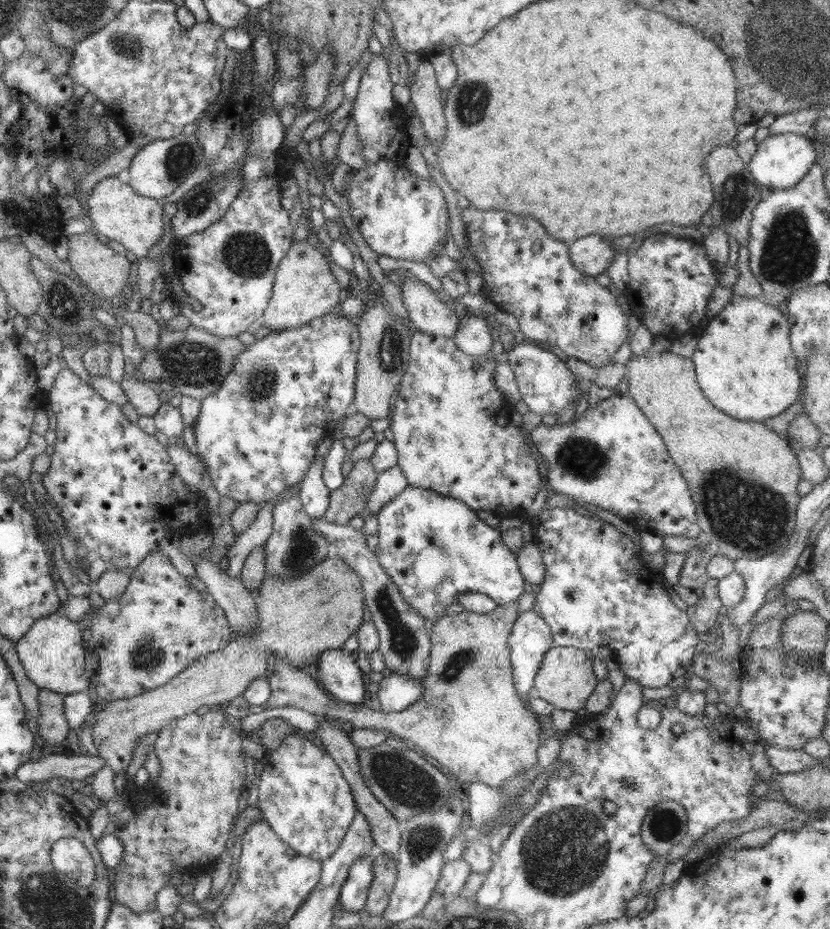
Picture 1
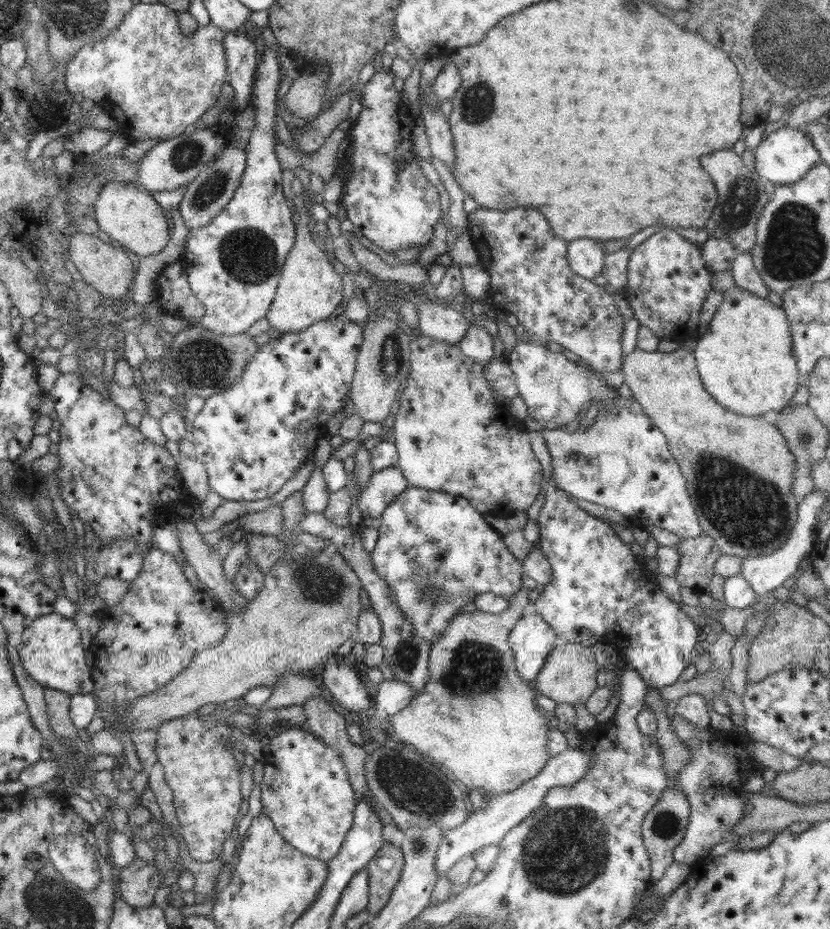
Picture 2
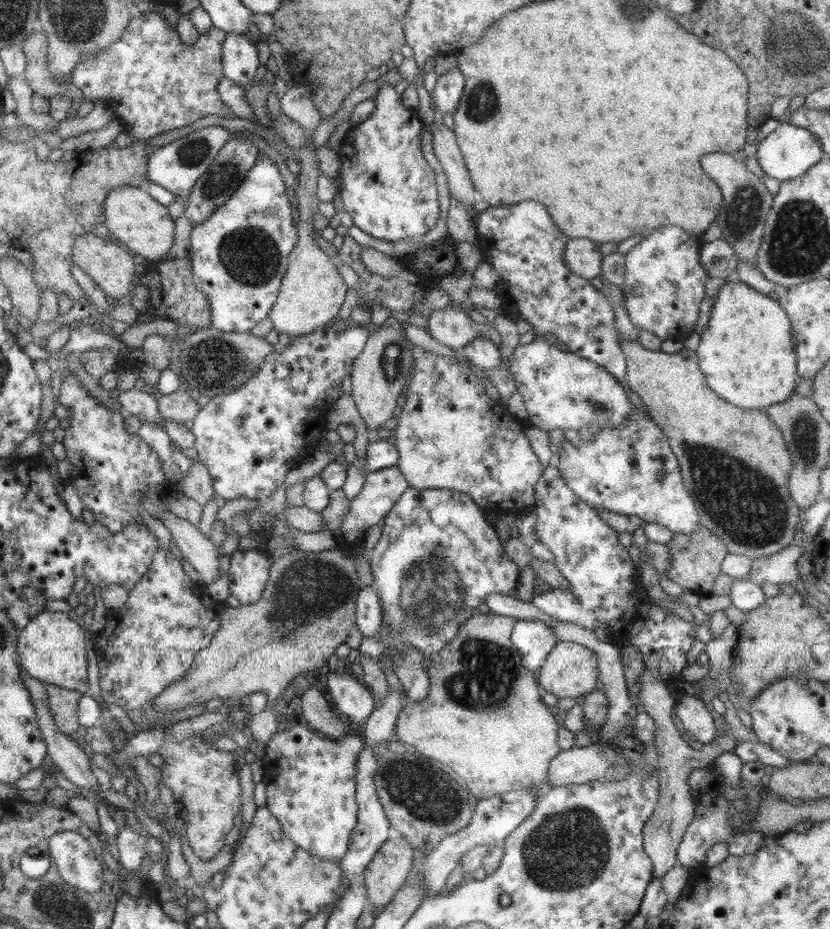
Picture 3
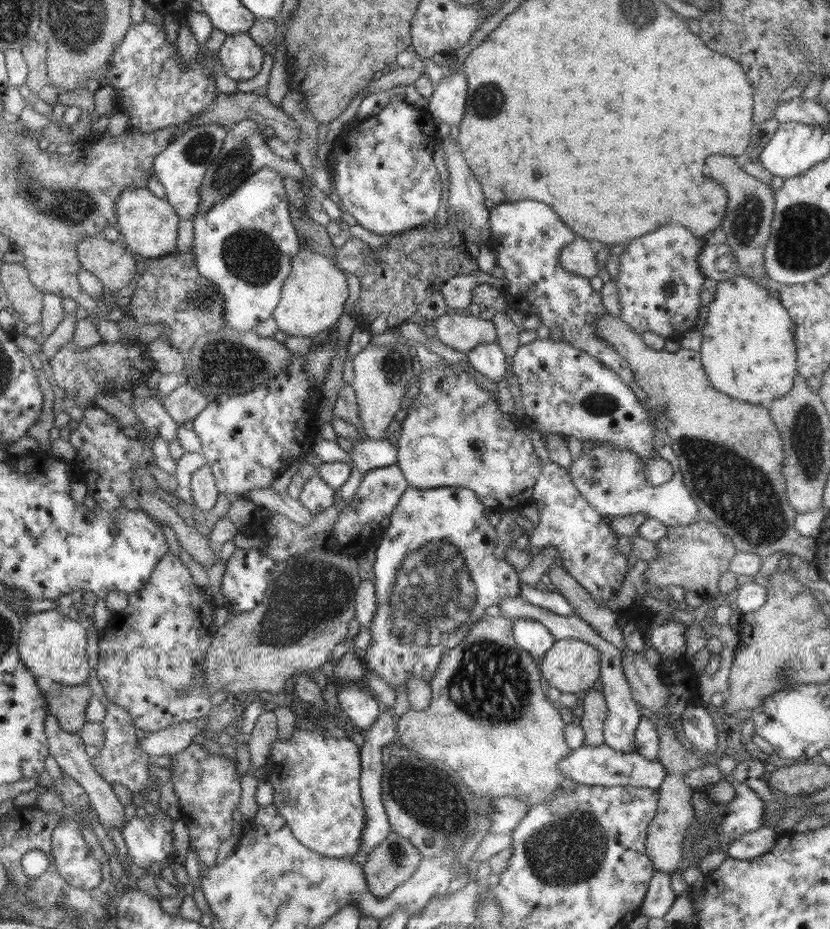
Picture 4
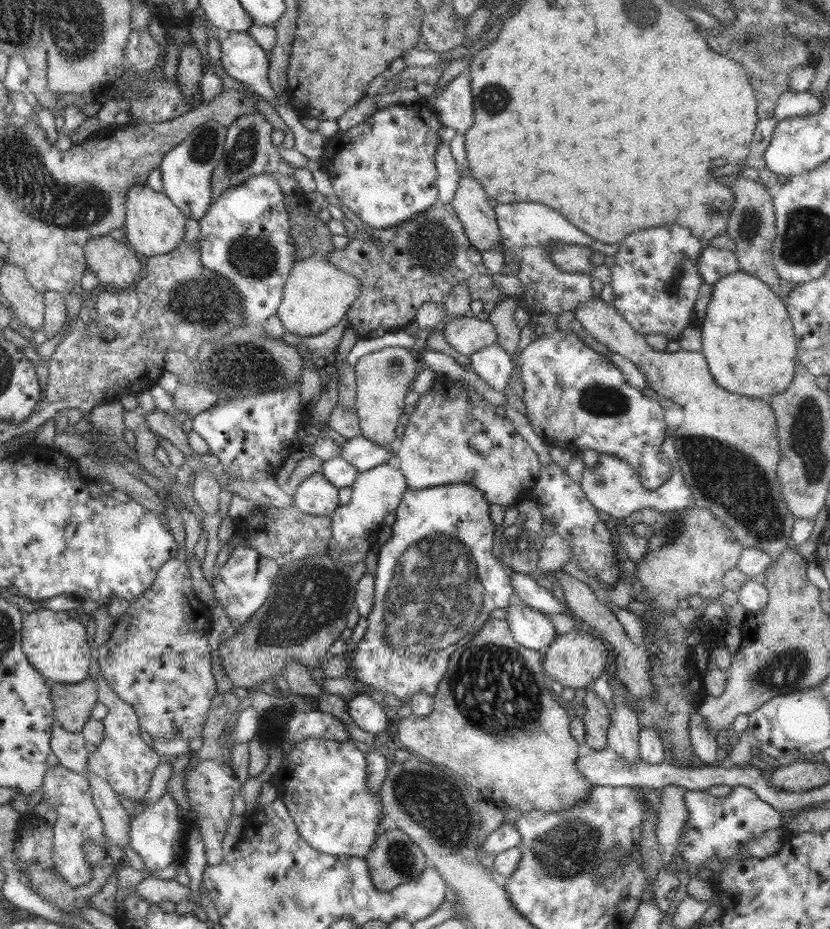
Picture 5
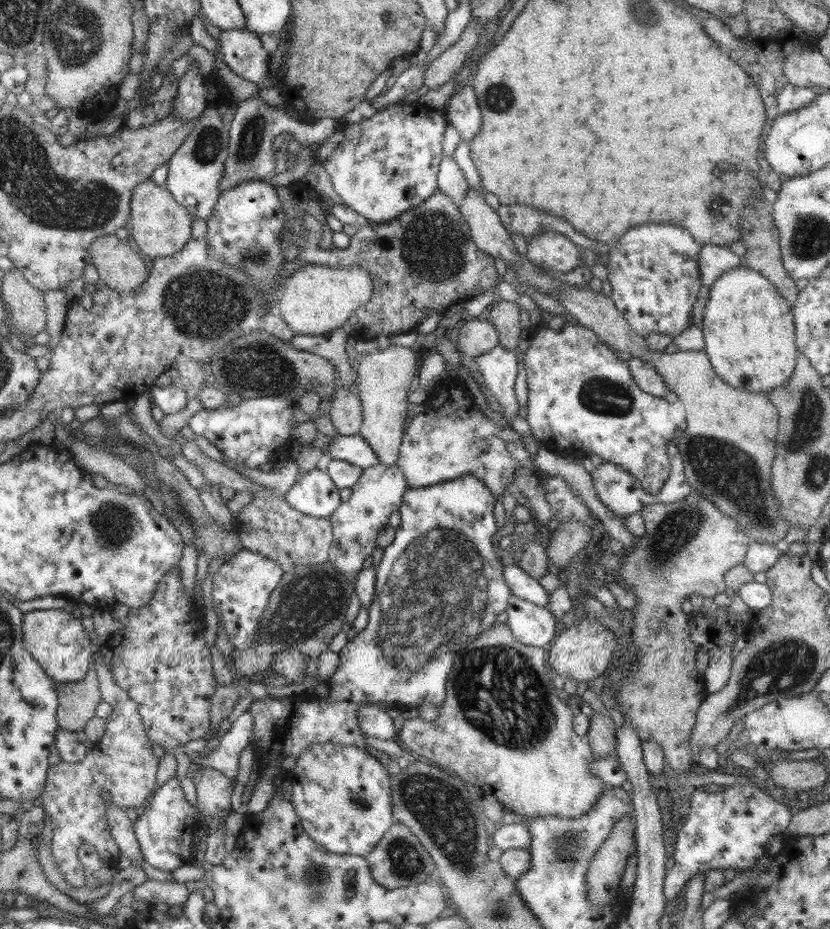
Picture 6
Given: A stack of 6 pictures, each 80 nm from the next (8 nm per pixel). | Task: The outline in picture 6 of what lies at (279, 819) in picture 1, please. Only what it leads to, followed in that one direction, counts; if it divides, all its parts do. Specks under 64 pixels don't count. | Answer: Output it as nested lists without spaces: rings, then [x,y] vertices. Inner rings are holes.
[[[326,743],[326,744],[311,744],[306,747],[297,759],[290,762],[286,771],[283,773],[283,777],[291,781],[292,792],[290,794],[290,802],[298,815],[301,826],[304,832],[314,842],[326,847],[326,850],[335,852],[340,855],[358,855],[365,857],[375,846],[378,841],[384,836],[384,833],[395,823],[392,814],[392,801],[390,796],[389,774],[386,768],[379,759],[370,755],[370,753],[355,746],[346,746],[342,743]]]

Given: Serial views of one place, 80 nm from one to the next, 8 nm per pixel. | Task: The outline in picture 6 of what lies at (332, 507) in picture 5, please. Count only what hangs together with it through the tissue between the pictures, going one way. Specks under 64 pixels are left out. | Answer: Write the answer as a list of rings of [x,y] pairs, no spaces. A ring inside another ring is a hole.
[[[314,468],[299,476],[284,498],[303,514],[328,519],[341,504],[340,492],[328,473]]]

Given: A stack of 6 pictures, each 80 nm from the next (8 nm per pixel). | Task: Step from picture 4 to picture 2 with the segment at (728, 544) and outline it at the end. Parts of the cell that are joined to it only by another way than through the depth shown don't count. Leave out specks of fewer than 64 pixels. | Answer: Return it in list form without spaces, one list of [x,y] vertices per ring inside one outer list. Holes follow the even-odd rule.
[[[703,532],[696,538],[681,538],[674,548],[681,556],[674,575],[676,582],[692,588],[696,594],[707,591],[716,575],[714,564],[722,555],[714,539]]]

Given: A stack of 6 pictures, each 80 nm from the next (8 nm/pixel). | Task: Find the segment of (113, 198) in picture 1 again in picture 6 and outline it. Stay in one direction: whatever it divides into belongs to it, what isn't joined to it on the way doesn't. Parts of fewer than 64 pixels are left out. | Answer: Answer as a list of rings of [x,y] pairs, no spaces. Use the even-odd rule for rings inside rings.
[[[148,179],[134,187],[130,203],[129,229],[138,248],[150,257],[165,257],[182,251],[184,243],[192,237],[194,216],[178,204],[166,187]]]

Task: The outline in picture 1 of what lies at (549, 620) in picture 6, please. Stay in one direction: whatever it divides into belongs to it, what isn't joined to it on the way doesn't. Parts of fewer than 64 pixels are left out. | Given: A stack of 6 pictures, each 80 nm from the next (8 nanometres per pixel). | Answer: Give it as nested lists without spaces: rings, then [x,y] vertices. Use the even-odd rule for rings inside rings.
[[[534,611],[519,613],[508,637],[512,676],[517,693],[529,698],[547,650],[554,647],[552,631]]]

